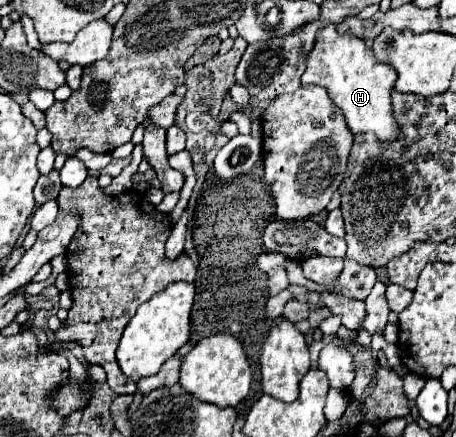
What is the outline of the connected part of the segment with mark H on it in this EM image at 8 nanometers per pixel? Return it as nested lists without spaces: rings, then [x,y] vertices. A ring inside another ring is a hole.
[[[335,25],[319,29],[313,51],[307,57],[307,69],[301,77],[301,85],[321,85],[327,89],[331,101],[341,109],[349,131],[357,135],[373,133],[381,143],[389,143],[399,133],[399,123],[393,113],[391,93],[397,81],[393,67],[377,63],[373,51],[363,39],[337,33]]]

